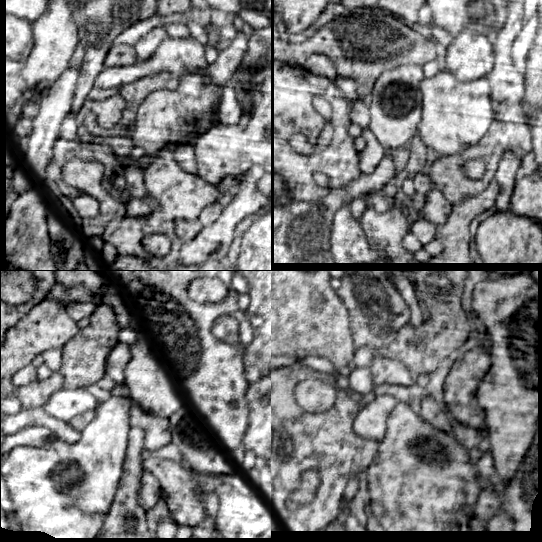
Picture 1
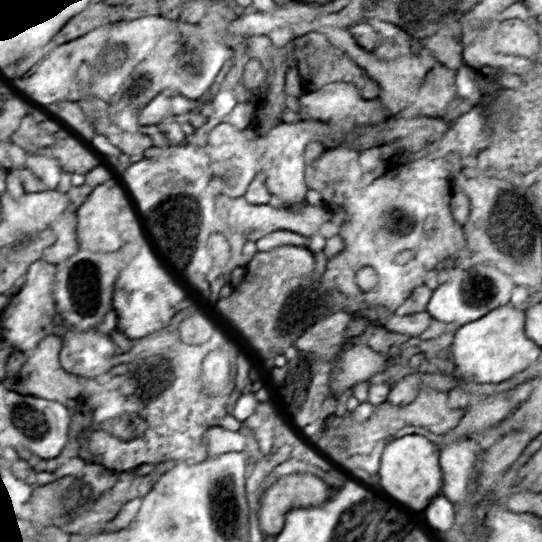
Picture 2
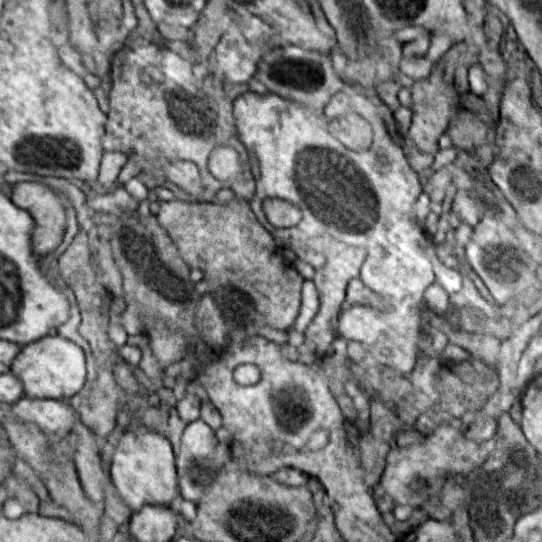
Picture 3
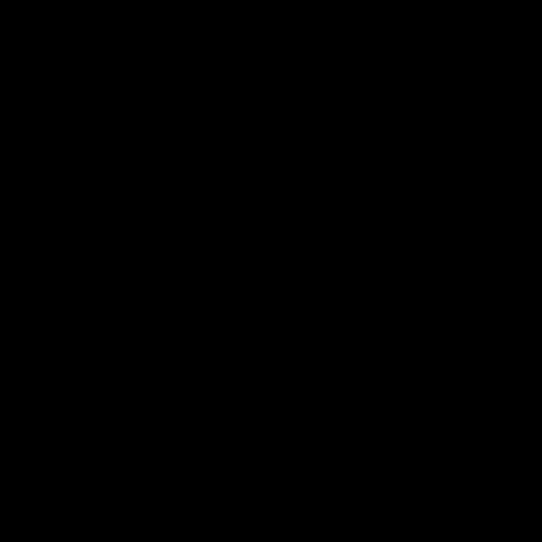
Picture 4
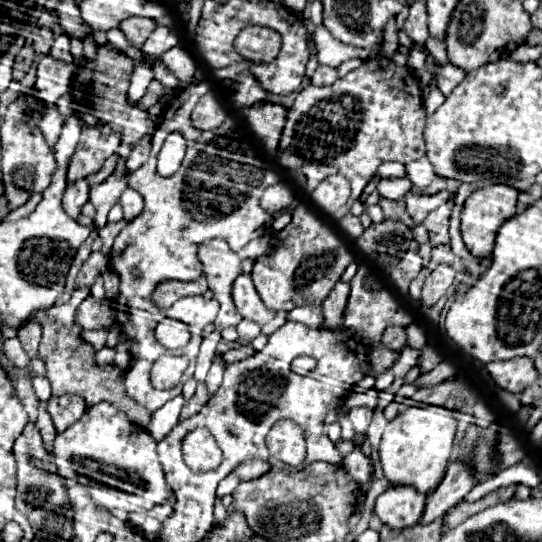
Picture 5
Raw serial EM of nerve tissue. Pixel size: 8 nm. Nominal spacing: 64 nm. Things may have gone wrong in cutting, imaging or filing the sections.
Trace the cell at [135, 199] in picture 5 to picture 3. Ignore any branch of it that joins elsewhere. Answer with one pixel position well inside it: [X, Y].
[423, 208]

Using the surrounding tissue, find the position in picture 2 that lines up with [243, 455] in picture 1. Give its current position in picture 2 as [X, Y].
[129, 349]

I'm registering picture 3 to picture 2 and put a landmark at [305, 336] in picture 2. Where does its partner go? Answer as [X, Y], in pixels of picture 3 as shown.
[211, 306]

